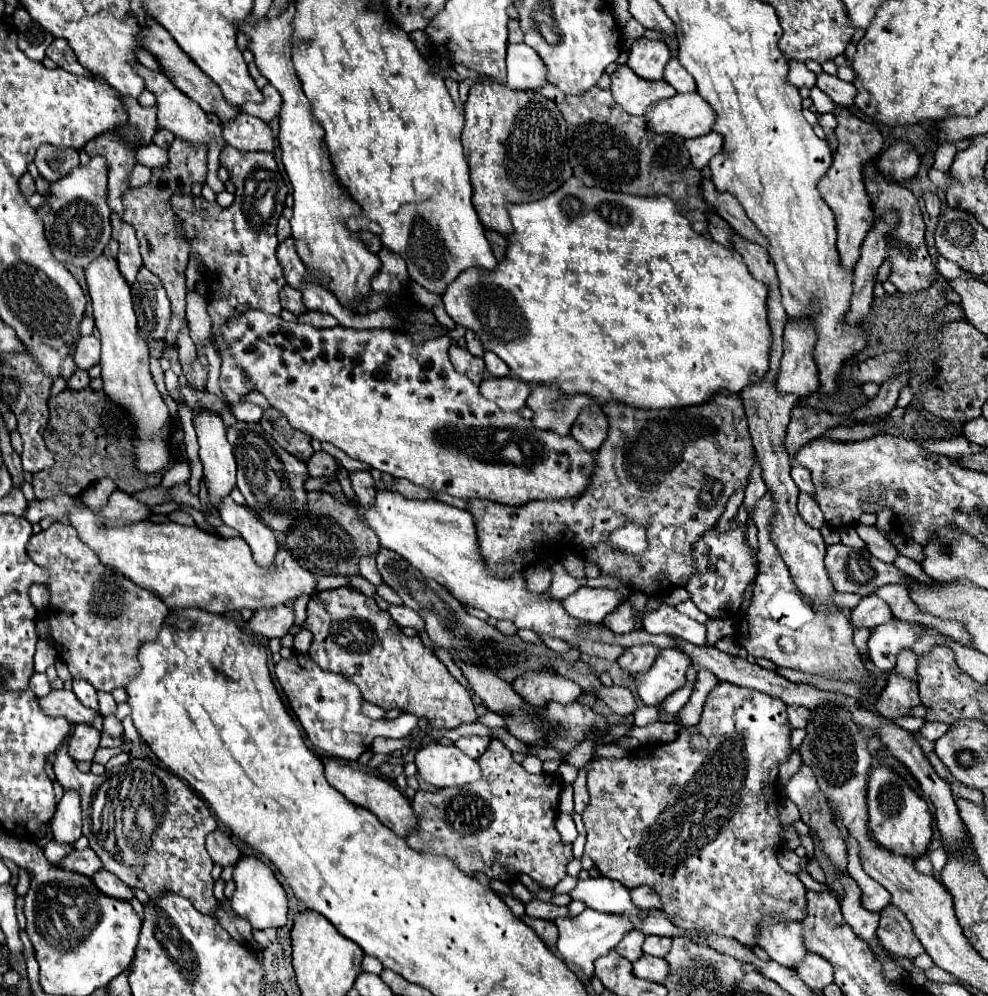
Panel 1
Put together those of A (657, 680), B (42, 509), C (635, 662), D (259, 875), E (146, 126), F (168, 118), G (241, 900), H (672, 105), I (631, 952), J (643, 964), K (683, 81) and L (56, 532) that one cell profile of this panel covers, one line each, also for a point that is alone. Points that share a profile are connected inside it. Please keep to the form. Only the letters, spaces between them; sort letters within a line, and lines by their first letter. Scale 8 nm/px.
A
B
C
D G
E
F
H
I
J
K
L

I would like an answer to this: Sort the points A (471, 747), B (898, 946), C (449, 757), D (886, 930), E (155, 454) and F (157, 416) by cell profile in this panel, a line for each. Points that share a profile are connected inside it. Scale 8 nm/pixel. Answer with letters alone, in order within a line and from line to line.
A
B D
C
E F

